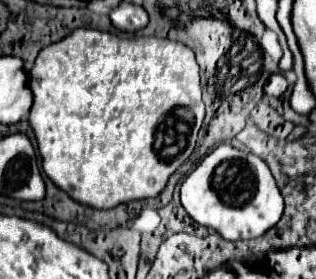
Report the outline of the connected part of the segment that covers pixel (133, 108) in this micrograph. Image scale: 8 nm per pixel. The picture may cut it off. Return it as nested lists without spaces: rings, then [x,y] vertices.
[[[79,27],[61,41],[41,49],[29,73],[29,87],[35,97],[29,121],[47,177],[75,201],[97,209],[157,197],[167,179],[191,155],[205,117],[193,49],[181,41],[161,37],[117,37],[107,31]]]

